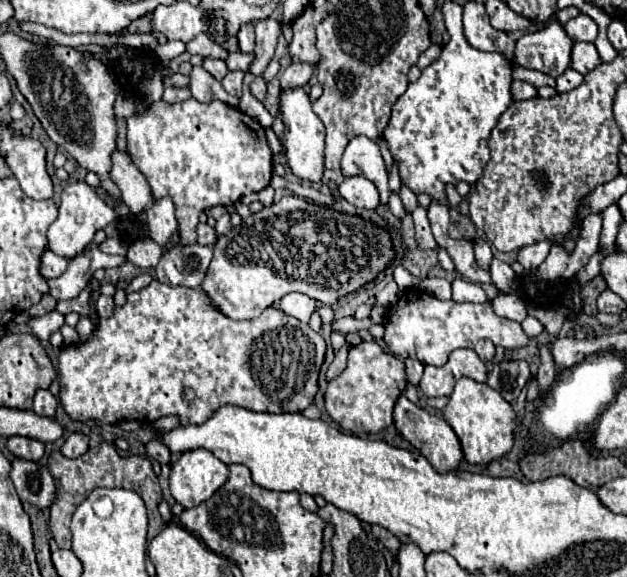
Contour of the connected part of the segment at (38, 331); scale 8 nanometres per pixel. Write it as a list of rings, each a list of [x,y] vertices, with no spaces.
[[[53,310],[53,312],[47,312],[47,314],[37,316],[37,318],[35,318],[35,316],[29,316],[27,326],[31,328],[31,332],[33,332],[39,340],[47,342],[49,336],[63,326],[63,314],[59,314],[59,312]]]

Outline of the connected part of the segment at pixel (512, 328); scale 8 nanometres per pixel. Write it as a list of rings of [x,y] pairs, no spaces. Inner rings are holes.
[[[423,290],[405,292],[395,306],[389,308],[385,322],[385,342],[393,354],[401,358],[417,358],[421,364],[443,366],[457,348],[473,348],[479,340],[491,340],[495,346],[521,348],[529,344],[529,336],[519,322],[495,316],[489,304],[457,304],[439,300]]]

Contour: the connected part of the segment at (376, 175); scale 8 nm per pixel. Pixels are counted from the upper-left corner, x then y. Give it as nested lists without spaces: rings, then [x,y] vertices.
[[[357,136],[353,138],[345,154],[341,158],[341,172],[343,176],[365,176],[369,178],[381,192],[381,204],[389,204],[389,188],[387,188],[387,168],[381,158],[377,142]]]

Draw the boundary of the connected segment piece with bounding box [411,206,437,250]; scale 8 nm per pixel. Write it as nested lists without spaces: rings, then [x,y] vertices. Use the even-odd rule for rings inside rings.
[[[419,206],[411,216],[413,216],[413,222],[415,222],[415,240],[417,240],[417,246],[421,250],[433,250],[433,248],[437,248],[437,242],[435,242],[435,238],[431,234],[431,228],[429,228],[427,210]]]

